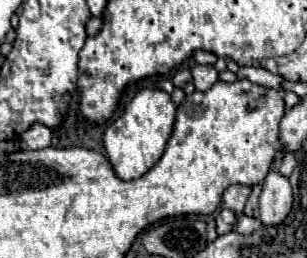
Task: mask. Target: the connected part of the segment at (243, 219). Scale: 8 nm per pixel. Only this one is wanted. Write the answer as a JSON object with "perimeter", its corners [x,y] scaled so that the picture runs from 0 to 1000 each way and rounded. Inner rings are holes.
{"perimeter":[[[779,837],[779,845],[772,845],[765,891],[772,891],[779,907],[818,907],[818,899],[837,891],[837,884],[844,884],[844,853],[811,845],[811,837]]]}

